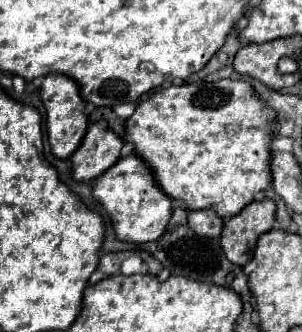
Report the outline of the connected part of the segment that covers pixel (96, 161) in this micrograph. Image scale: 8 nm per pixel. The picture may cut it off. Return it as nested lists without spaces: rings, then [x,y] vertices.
[[[107,122],[91,124],[81,146],[71,156],[73,180],[75,182],[95,180],[119,160],[121,148],[123,140],[107,128]]]

